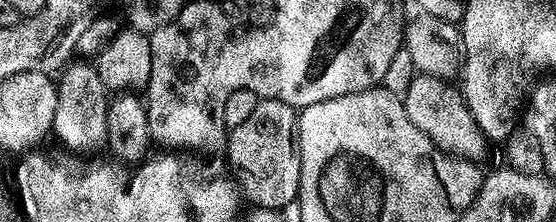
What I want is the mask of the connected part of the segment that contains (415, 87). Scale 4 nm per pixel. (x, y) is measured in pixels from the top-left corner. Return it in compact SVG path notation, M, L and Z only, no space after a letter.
M415 74L409 89L401 96L405 113L409 113L409 121L413 121L413 125L417 125L417 129L421 129L421 133L425 133L425 137L437 145L437 149L456 159L483 161L488 144L476 127L475 118L467 109L462 90L453 84L454 82L438 79L435 75Z

